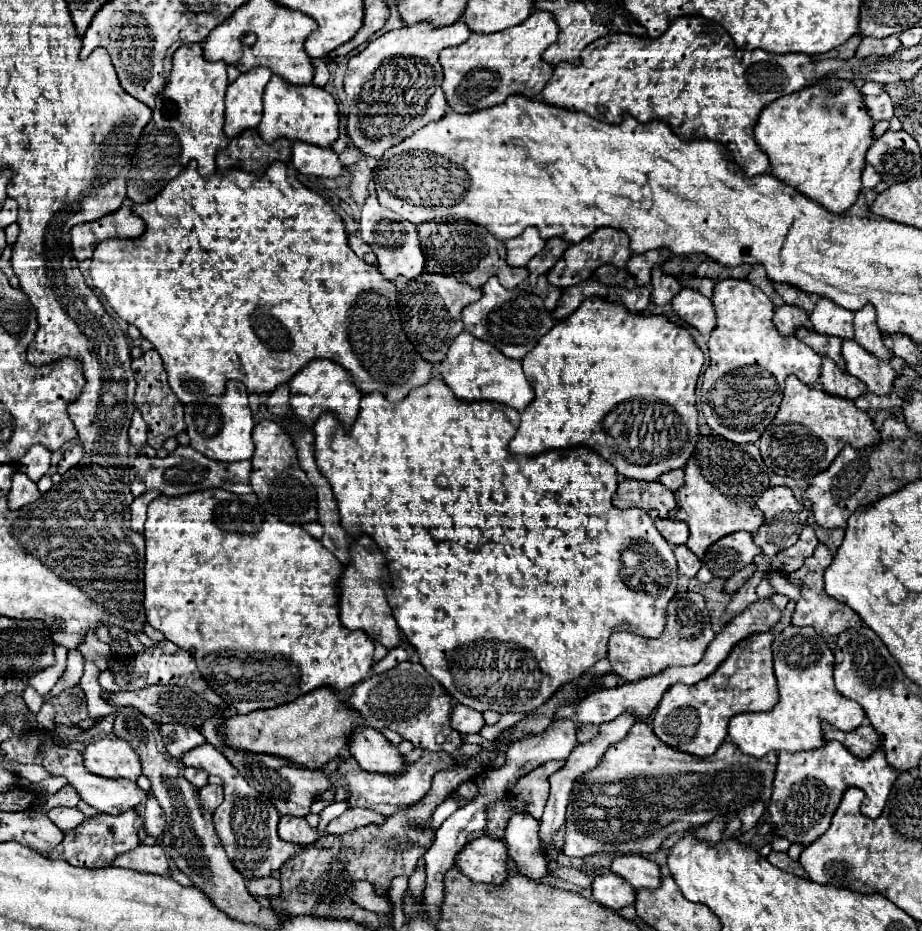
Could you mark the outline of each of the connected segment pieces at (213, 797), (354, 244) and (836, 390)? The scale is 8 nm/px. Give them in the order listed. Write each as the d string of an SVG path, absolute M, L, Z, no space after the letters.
M206 785L200 789L200 803L204 805L204 809L214 811L224 799L224 789L220 785Z
M348 235L348 243L350 243L352 251L354 251L362 261L366 261L366 263L370 263L370 265L376 265L376 255L372 253L372 249L370 249L364 241L360 241L358 235Z
M824 357L822 361L822 375L820 375L820 389L834 397L844 397L854 401L860 397L860 393L866 393L864 383L860 383L856 377L850 377L846 371L838 369L832 359Z

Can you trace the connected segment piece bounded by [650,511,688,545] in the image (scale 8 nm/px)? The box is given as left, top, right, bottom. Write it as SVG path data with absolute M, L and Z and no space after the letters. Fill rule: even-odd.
M650 511L650 517L660 531L660 535L670 543L670 545L682 545L688 539L688 525L682 521L670 521L670 519L660 519L656 511Z

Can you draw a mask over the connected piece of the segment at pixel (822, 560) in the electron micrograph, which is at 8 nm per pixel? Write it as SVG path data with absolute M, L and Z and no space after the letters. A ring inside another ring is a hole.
M818 545L814 555L806 559L804 567L792 573L792 581L802 581L802 585L800 585L802 597L796 603L796 611L792 615L792 625L796 625L796 627L806 627L806 625L814 627L818 631L818 635L822 635L828 641L828 645L836 645L838 633L842 633L844 629L858 629L862 625L856 611L852 611L844 603L838 603L834 597L830 597L824 591L824 579L822 577L824 577L824 569L828 569L828 565L832 563L832 557L834 555L826 545Z

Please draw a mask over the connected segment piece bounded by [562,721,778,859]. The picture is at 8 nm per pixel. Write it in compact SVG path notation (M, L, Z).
M636 721L626 739L622 739L616 745L610 745L600 765L584 773L576 781L572 801L566 813L568 831L562 851L568 857L580 859L594 853L654 853L660 847L660 843L676 831L706 825L716 815L724 815L726 811L738 811L740 807L756 803L756 799L768 803L772 795L776 761L776 753L752 759L746 753L740 753L740 749L736 749L732 741L724 741L712 757L698 759L694 755L680 753L664 745L646 721Z

